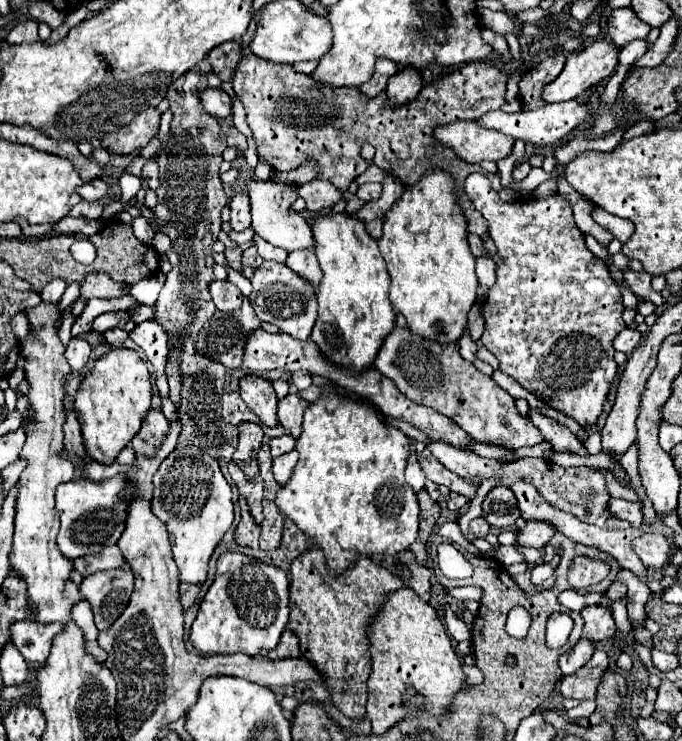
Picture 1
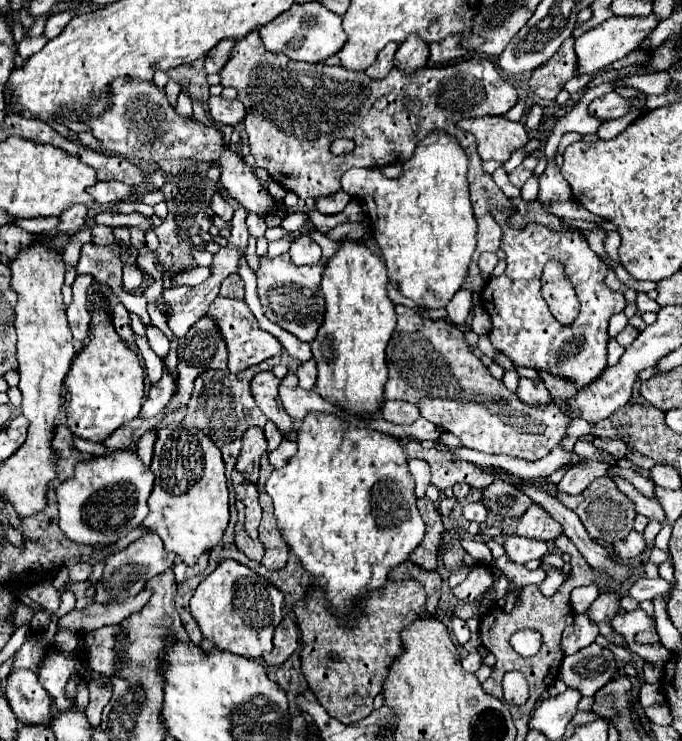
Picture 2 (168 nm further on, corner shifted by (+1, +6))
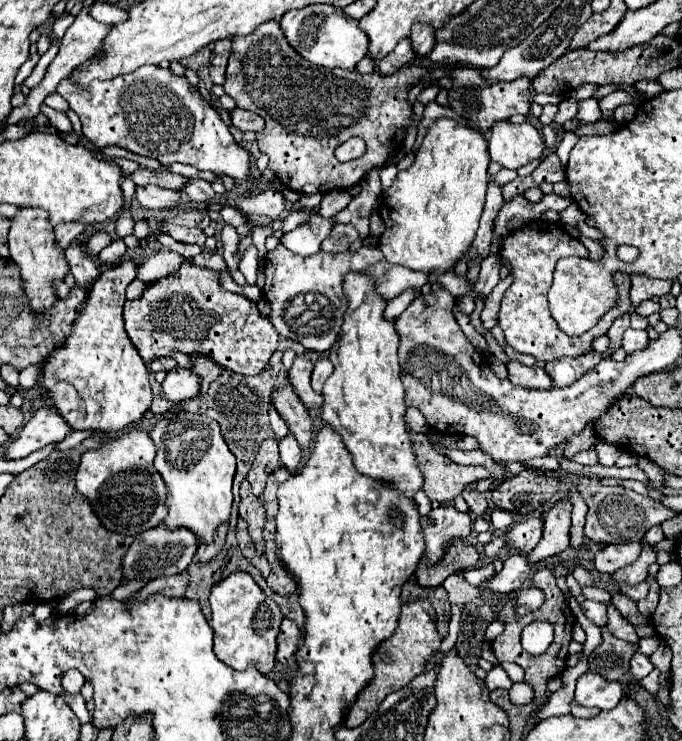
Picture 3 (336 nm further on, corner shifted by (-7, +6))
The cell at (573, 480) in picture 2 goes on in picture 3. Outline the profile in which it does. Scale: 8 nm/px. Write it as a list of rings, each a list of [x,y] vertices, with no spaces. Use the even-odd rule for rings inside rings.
[[[565,494],[555,506],[543,516],[545,528],[541,542],[529,552],[531,562],[541,562],[549,556],[561,554],[569,546],[569,526],[571,526],[571,496]]]

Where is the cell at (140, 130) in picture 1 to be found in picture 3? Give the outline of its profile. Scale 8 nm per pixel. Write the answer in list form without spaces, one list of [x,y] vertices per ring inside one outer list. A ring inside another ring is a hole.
[[[145,66],[115,80],[93,82],[89,88],[77,88],[65,78],[57,92],[81,118],[83,134],[95,148],[119,146],[133,154],[155,158],[165,166],[173,162],[191,164],[199,170],[239,180],[255,194],[257,180],[251,170],[249,152],[235,142],[219,112],[201,98],[187,78],[175,76],[171,70]]]

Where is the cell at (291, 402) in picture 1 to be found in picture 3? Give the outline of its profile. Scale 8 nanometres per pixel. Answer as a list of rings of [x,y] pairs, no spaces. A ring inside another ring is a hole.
[[[297,356],[291,370],[289,370],[289,382],[291,382],[293,390],[297,392],[299,400],[305,404],[305,408],[317,410],[323,406],[323,396],[313,392],[313,388],[309,384],[311,370],[313,370],[313,362],[303,358],[303,356]]]

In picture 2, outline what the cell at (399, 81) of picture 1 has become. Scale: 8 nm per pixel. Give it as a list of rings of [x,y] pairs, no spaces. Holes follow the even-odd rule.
[[[409,36],[395,54],[395,66],[401,72],[415,72],[427,66],[429,46],[419,36]]]

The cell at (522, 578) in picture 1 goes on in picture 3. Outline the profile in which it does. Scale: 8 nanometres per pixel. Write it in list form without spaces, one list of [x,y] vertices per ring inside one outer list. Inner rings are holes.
[[[627,542],[627,544],[609,544],[595,556],[595,570],[603,574],[613,574],[619,568],[633,564],[641,554],[641,542]]]

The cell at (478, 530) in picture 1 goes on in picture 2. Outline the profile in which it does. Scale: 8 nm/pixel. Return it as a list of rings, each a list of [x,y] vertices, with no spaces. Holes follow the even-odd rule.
[[[475,502],[475,504],[467,504],[467,506],[463,506],[463,516],[465,516],[467,520],[485,522],[485,518],[487,518],[487,508],[485,508],[481,502]]]

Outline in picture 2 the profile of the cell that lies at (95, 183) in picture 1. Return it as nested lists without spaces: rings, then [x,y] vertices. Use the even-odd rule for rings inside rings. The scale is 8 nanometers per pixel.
[[[97,182],[93,188],[89,188],[89,194],[95,198],[97,204],[109,206],[119,200],[129,200],[131,194],[135,194],[135,188],[121,182]]]

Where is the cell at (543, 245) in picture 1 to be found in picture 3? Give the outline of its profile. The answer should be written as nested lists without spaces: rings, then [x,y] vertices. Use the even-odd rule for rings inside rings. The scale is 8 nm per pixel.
[[[535,220],[531,224],[521,226],[519,230],[513,230],[503,242],[501,256],[511,262],[515,280],[505,290],[505,296],[501,300],[499,326],[503,328],[505,340],[513,350],[529,354],[539,362],[551,362],[551,360],[557,360],[557,358],[563,358],[563,356],[579,358],[579,356],[589,354],[593,350],[593,340],[597,336],[607,334],[613,320],[631,310],[631,300],[629,300],[631,278],[623,272],[615,272],[613,282],[615,282],[615,288],[617,288],[617,302],[611,310],[607,310],[599,318],[599,322],[593,326],[593,330],[589,330],[589,332],[585,332],[577,338],[567,336],[565,332],[559,330],[557,322],[551,318],[551,312],[547,308],[547,290],[549,290],[551,280],[553,280],[555,262],[559,258],[565,258],[565,256],[587,258],[587,248],[577,238],[571,238],[571,236],[563,234],[557,224],[547,224],[545,220]]]

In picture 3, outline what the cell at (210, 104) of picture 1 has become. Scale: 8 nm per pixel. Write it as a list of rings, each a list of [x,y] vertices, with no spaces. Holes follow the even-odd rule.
[[[235,108],[229,112],[231,116],[231,124],[235,128],[239,128],[241,132],[245,130],[251,130],[251,132],[259,132],[263,126],[265,126],[265,120],[259,116],[259,114],[253,114],[249,110],[241,110],[241,108]]]

